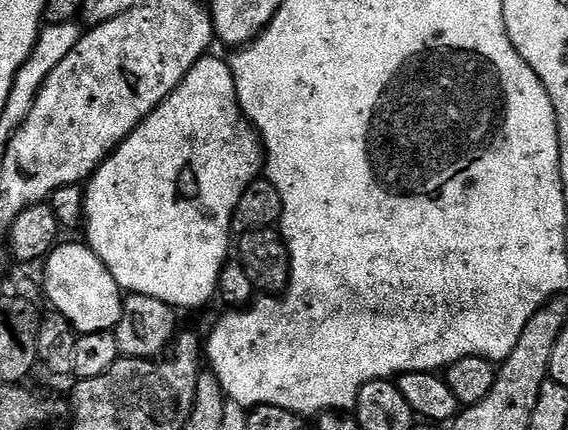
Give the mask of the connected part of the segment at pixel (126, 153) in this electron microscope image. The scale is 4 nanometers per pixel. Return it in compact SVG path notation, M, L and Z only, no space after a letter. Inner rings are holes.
M206 54L179 86L138 126L84 185L84 239L111 270L115 282L134 296L159 298L174 310L201 308L217 296L221 267L231 256L231 225L239 198L263 172L263 145L257 129L237 105L237 91L224 59Z

